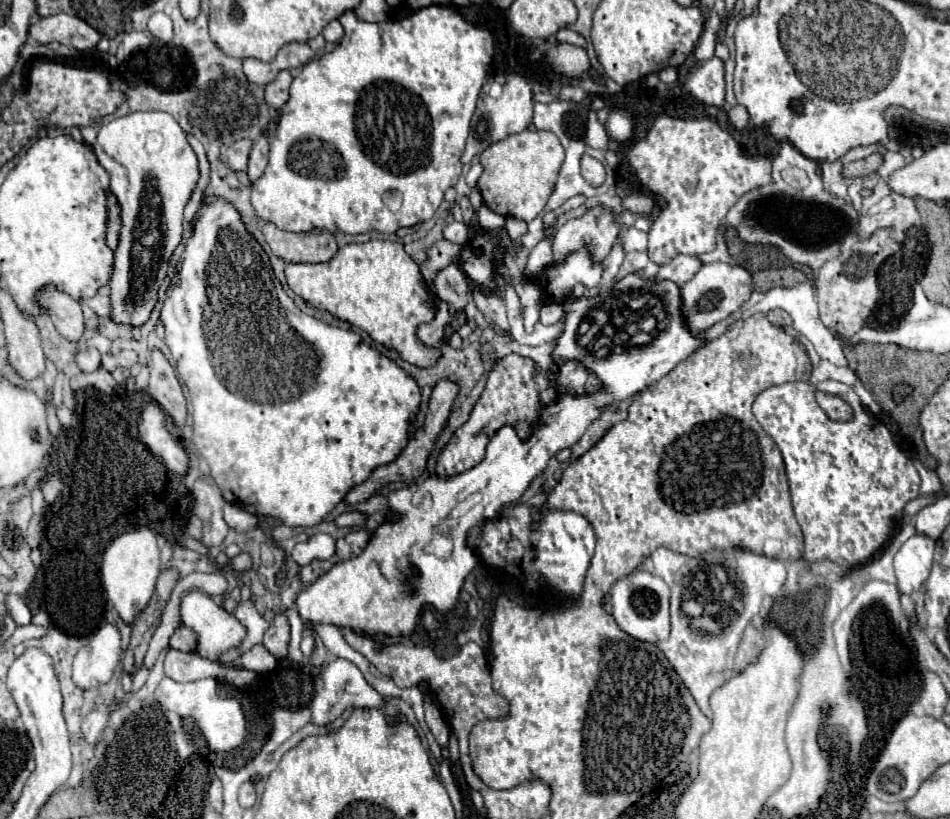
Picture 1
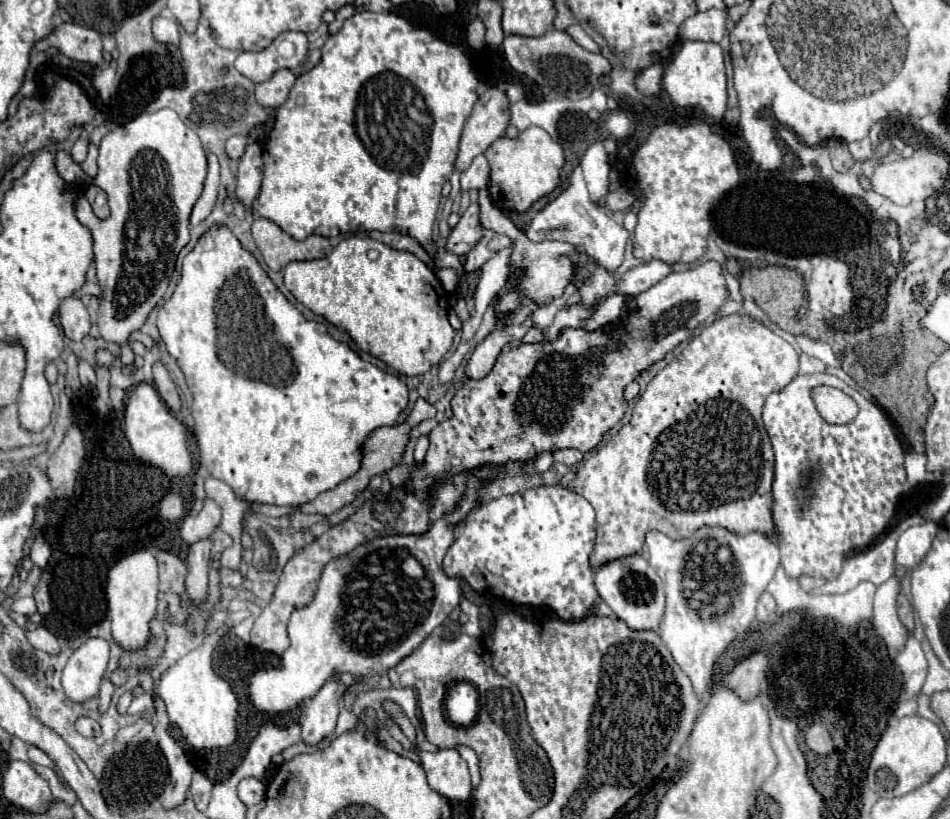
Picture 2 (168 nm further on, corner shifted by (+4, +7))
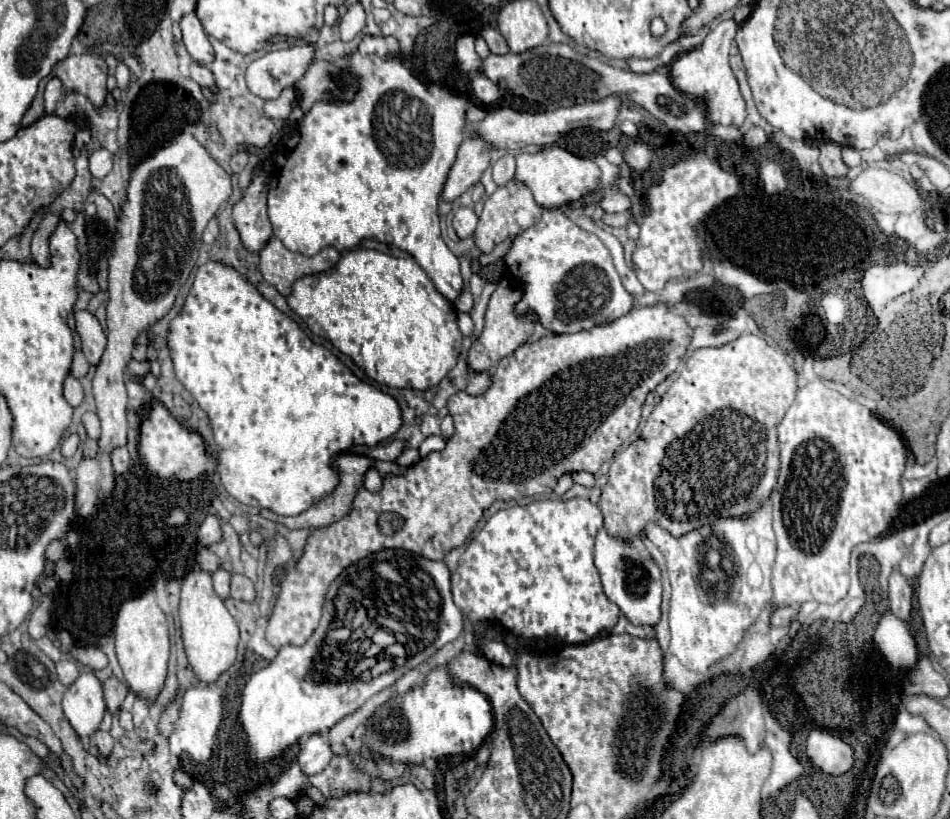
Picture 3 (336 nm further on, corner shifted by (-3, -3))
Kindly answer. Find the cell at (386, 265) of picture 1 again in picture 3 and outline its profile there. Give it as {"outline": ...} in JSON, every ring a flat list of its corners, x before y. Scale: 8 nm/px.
{"outline":[[365,249,349,251,341,257,335,271,323,273,319,277,307,275,295,281,287,303,305,321,313,335,327,339,341,353,349,355,367,377,381,385,425,391,435,387,457,363,463,339,457,327,457,313,451,303,435,291,429,277,411,257,397,259]]}

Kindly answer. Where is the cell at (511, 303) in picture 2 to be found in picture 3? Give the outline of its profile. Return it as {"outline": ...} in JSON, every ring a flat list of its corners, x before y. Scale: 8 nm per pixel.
{"outline":[[501,281,489,301,487,313,485,313,485,327,483,327,483,341,481,335,473,341,469,353,467,353,467,367,473,373,483,373,483,371,491,371,497,361,501,361,503,357,511,355,519,345,523,345,527,341,527,337,533,333,533,323,535,317,531,313,531,317,515,317,515,313,511,313,511,305,515,305,515,301,519,301,519,293,515,293,515,289,511,289,511,285,507,285,507,281]]}

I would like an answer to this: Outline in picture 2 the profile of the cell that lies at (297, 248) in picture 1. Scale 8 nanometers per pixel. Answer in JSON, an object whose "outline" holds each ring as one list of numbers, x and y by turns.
{"outline":[[258,217,252,223,252,237,258,249,262,251,266,265,272,271,280,271,284,263,290,263,290,261,322,259,332,253,332,245,326,237,310,235,304,241,296,241,286,231,282,231,276,223,264,217]]}

